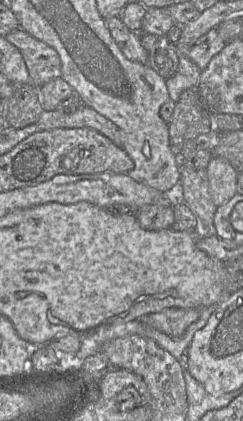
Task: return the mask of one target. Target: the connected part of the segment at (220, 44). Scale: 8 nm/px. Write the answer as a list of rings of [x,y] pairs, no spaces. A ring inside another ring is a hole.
[[[212,28],[206,34],[189,44],[176,44],[179,56],[189,58],[200,70],[204,70],[210,60],[218,54],[227,43],[221,38],[217,28]]]

